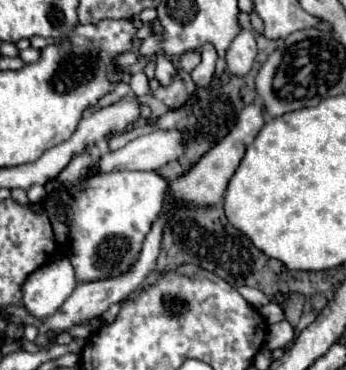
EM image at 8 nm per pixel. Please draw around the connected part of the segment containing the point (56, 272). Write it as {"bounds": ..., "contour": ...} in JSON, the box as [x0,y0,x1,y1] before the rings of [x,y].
{"bounds":[23,257,77,319],"contour":[[[53,257],[33,271],[23,283],[23,309],[37,319],[53,315],[61,303],[73,293],[77,279],[67,257]]]}

